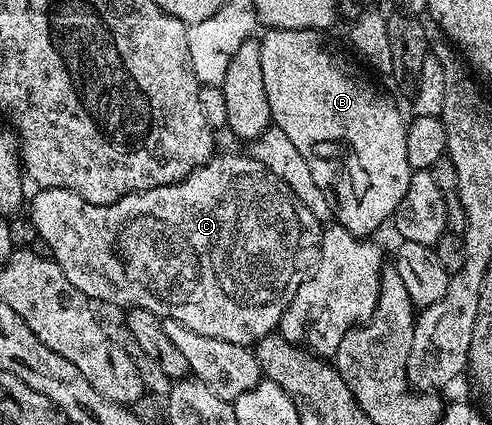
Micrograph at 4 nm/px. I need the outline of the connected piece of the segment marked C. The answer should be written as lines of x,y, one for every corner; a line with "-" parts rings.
213,154
211,161
191,171
182,181
171,183
165,187
139,191
106,205
87,203
82,197
78,197
78,193
74,193
70,189
45,187
37,190
35,192
37,195
33,199
31,196
30,199
30,207
32,203
30,217
34,221
34,229
37,236
46,240
50,245
52,258
60,266
62,273
66,273
70,285
74,285
74,289
78,289
82,294
88,296
89,300
101,299
104,303
117,303
118,306
124,307
123,309
141,307
150,313
159,315
161,320
178,321
182,325
186,325
186,329
194,329
194,333
202,333
202,337
214,337
222,341
237,343
243,347
255,345
279,328
282,313
288,308
290,301
301,294
303,287
300,286
304,283
304,274
307,271
309,274
313,270
320,254
322,225
316,220
314,213
310,213
310,209
306,209
306,205
302,205
302,201
298,201
296,194
278,176
270,173
270,169
266,169
266,165
253,159
251,154
220,154

